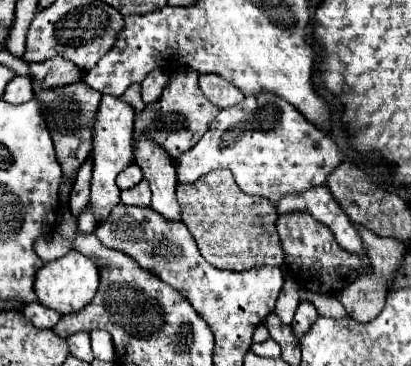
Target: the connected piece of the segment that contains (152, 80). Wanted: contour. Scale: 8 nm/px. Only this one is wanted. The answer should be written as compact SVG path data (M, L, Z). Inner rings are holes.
M154 69L146 75L146 79L142 81L142 99L144 103L154 103L160 99L162 89L168 81L168 75L162 69Z

